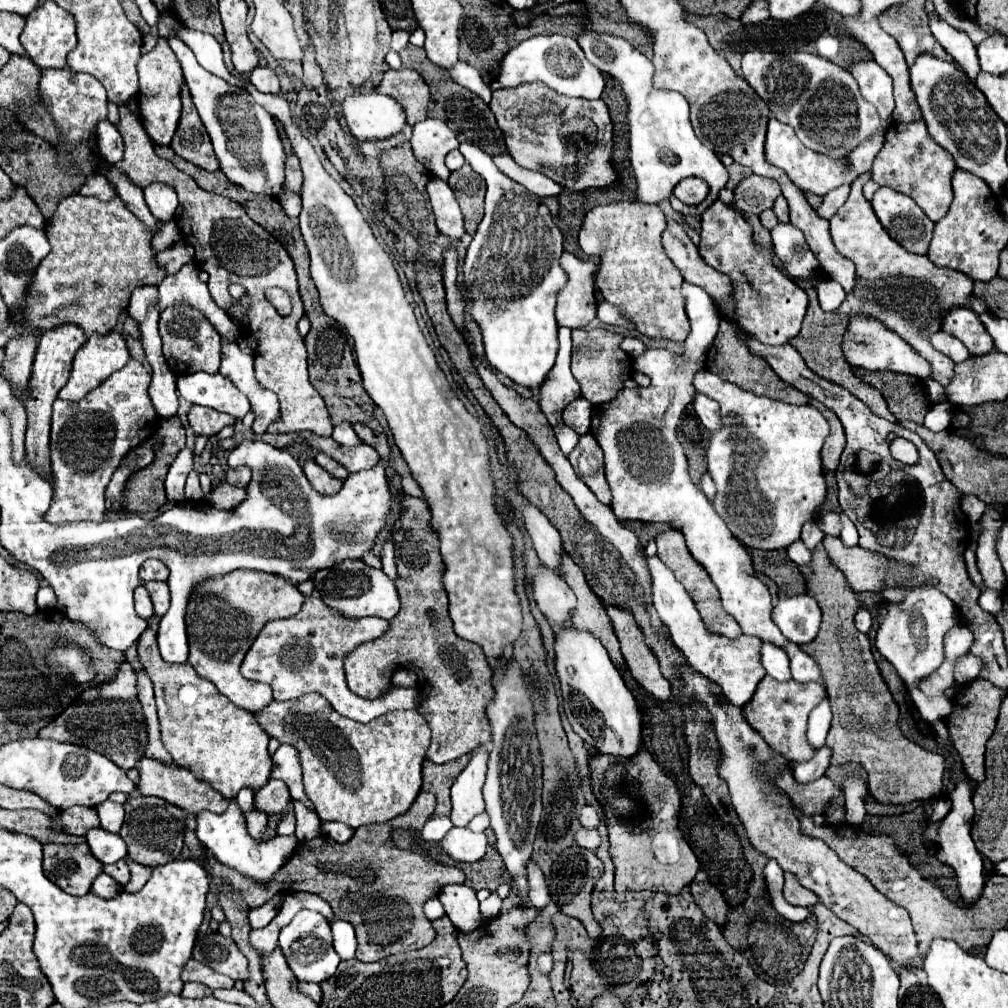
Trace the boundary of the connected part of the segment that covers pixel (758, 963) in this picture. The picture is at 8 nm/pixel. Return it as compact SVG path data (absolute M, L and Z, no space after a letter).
M737 826L735 832L741 838L745 858L751 864L753 884L749 888L749 902L745 906L737 906L737 908L729 910L723 934L725 934L727 942L731 944L731 948L735 948L739 952L747 952L751 956L749 964L759 974L759 978L765 978L771 984L785 984L793 974L797 974L803 968L803 964L805 964L805 960L807 960L807 956L809 956L809 952L813 948L813 942L815 942L815 936L817 936L817 922L815 922L817 918L813 914L809 914L809 918L805 922L795 924L795 922L783 920L775 912L775 908L767 900L763 900L763 894L765 894L763 868L765 868L765 864L769 860L767 860L767 856L763 856L761 852L757 852L749 844L749 838L745 836L743 826Z

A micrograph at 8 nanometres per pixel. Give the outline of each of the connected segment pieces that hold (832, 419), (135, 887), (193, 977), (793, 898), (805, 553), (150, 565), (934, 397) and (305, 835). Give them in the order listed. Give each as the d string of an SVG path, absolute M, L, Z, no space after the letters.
M809 400L809 404L813 404L813 406L827 418L827 422L829 422L829 426L831 426L831 434L829 434L829 438L825 440L823 450L821 450L821 462L823 462L823 474L835 472L837 466L839 466L841 452L843 452L843 448L845 448L845 432L843 432L843 426L841 426L839 418L835 416L835 412L831 412L829 408L825 408L821 402Z
M127 860L127 864L129 864L129 868L131 868L131 880L129 880L129 884L125 886L125 890L127 890L127 892L139 892L139 890L145 886L145 882L149 880L151 870L145 868L145 866L141 866L141 864L137 864L137 862L133 862L133 860Z
M189 960L183 970L181 970L181 980L183 982L201 982L205 986L209 986L211 990L215 988L233 988L235 982L229 976L223 976L215 970L211 970L209 966L197 962L197 960Z
M785 872L785 888L783 888L783 896L789 904L793 906L813 906L819 902L817 894L813 894L811 890L803 888L797 880L797 876L793 876L791 872Z
M797 540L793 546L789 546L787 554L797 566L807 566L811 562L811 550L801 540Z
M147 560L141 566L141 580L143 582L149 582L149 580L167 580L167 576L169 576L169 570L159 560Z
M925 380L925 394L929 396L929 400L931 402L937 402L937 400L941 400L941 396L945 396L945 390L943 390L943 386L941 384L937 384L935 380Z
M295 800L293 804L295 804L295 814L297 814L297 832L295 832L295 836L299 840L311 840L313 836L317 836L321 832L321 820L303 802Z

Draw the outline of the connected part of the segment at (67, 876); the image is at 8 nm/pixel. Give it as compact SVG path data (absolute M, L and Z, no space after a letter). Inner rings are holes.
M45 844L43 868L49 880L73 896L87 894L97 874L103 872L103 864L91 854L87 844Z

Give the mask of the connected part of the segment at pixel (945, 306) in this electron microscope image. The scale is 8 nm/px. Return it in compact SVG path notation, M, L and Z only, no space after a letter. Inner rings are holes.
M871 172L857 176L857 180L851 184L847 202L829 220L831 238L837 252L853 260L857 266L857 288L835 312L843 322L849 322L851 314L877 316L901 338L909 340L909 344L931 364L933 378L945 386L953 378L955 364L945 354L937 354L927 336L941 330L941 320L949 308L967 306L967 296L973 292L973 278L949 268L937 268L927 256L911 254L901 244L891 240L877 220L871 204L863 198L861 188L869 178Z

